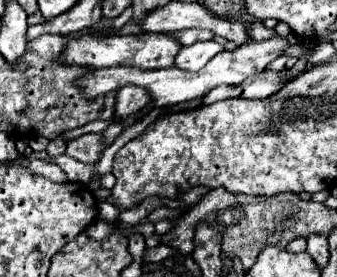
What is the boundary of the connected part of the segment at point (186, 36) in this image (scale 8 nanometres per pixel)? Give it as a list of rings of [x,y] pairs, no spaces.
[[[184,30],[184,32],[172,32],[174,38],[178,38],[178,42],[182,42],[182,46],[190,46],[198,40],[212,40],[214,34],[210,30]]]

